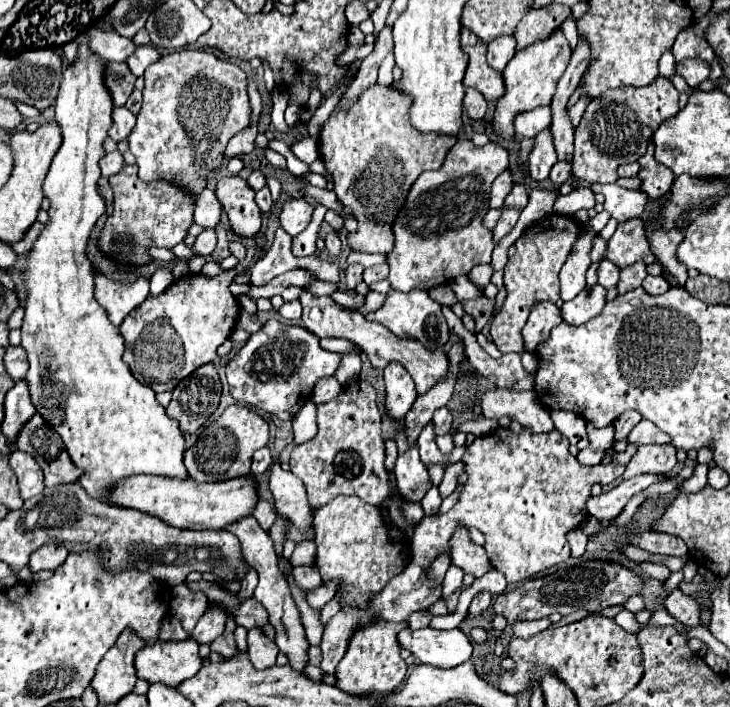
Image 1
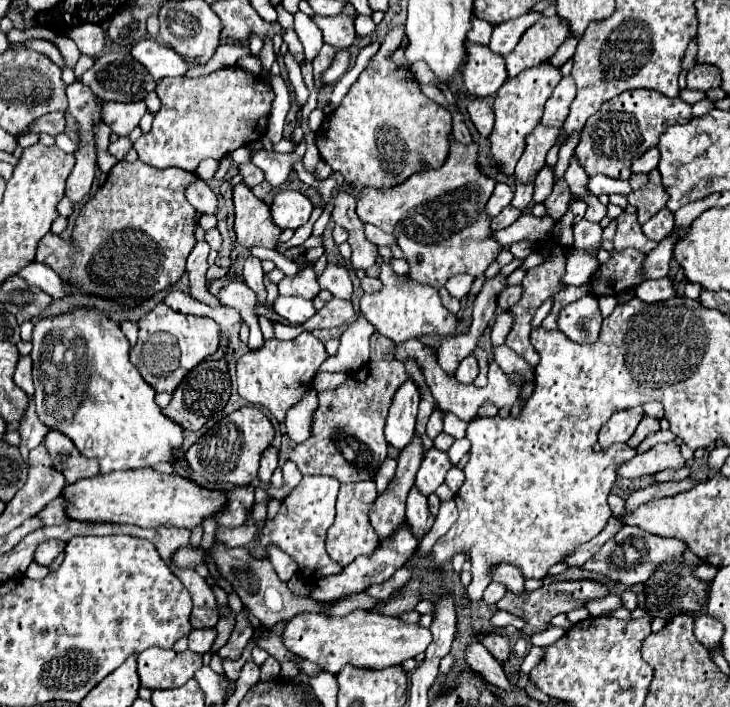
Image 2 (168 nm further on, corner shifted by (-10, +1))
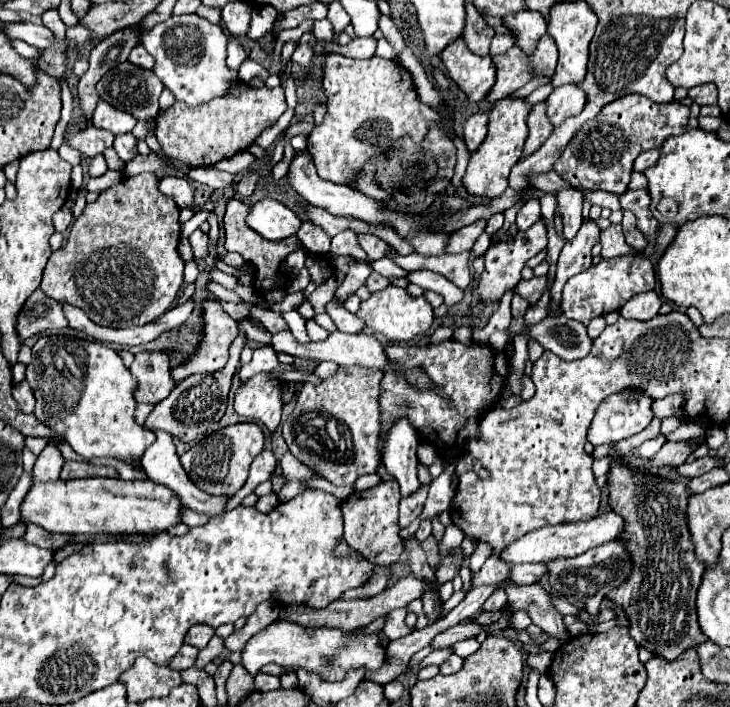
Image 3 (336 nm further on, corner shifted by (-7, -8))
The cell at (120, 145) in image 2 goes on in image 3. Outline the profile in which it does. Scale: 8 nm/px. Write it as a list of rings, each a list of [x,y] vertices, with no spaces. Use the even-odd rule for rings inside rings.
[[[126,133],[126,135],[118,135],[114,139],[114,149],[118,153],[118,157],[122,161],[130,161],[138,151],[136,151],[136,137],[132,133]]]

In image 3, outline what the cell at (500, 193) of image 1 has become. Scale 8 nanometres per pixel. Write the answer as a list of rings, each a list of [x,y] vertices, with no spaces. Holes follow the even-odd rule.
[[[480,219],[472,225],[466,225],[452,233],[452,241],[448,243],[450,253],[462,253],[466,249],[472,249],[474,241],[480,237],[480,233],[486,229],[486,219]]]

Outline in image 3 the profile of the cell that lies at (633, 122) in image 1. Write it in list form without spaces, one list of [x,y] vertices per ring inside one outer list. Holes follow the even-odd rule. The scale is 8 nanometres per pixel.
[[[640,95],[620,97],[608,103],[608,107],[572,137],[572,145],[556,161],[554,171],[578,189],[604,189],[622,195],[630,183],[634,159],[648,149],[660,147],[666,137],[682,135],[688,125],[688,115],[690,109],[678,101],[656,105]]]

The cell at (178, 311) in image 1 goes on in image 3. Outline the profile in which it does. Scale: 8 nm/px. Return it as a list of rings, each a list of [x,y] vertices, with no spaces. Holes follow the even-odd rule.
[[[170,349],[136,353],[130,371],[138,379],[138,403],[156,405],[158,401],[166,399],[176,387],[176,381],[172,377],[172,353],[174,351]]]

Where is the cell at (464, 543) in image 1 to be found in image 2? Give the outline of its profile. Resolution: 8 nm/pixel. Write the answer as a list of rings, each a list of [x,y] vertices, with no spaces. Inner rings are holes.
[[[499,564],[493,572],[493,580],[507,586],[509,592],[523,594],[525,592],[525,578],[513,564]]]

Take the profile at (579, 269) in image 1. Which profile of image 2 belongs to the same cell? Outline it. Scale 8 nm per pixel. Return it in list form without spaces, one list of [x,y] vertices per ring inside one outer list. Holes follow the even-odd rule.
[[[579,220],[575,226],[573,226],[573,232],[575,232],[575,248],[589,248],[589,252],[593,256],[597,256],[599,248],[601,248],[601,226],[599,224],[593,224],[593,222],[587,222],[587,220]]]

